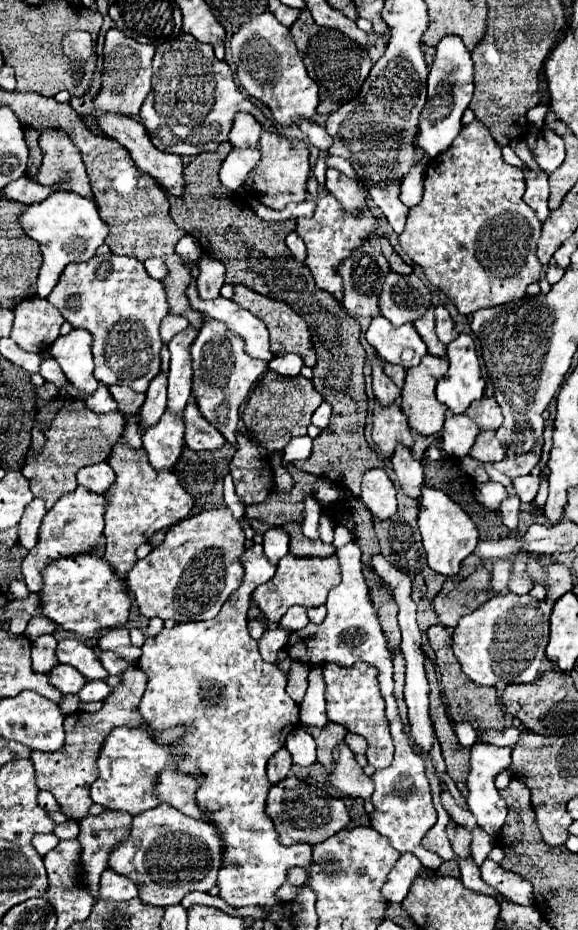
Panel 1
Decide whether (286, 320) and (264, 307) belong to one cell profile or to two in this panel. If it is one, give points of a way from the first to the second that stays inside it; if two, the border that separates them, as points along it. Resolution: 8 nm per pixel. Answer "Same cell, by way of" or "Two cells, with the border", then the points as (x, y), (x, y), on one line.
Same cell, by way of (287, 314)

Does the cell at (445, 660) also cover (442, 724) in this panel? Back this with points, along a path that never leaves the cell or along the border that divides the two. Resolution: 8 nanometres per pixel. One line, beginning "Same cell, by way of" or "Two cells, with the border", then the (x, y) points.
Two cells, with the border (434, 662), (438, 671), (439, 683), (441, 683), (442, 696), (446, 703), (446, 712), (453, 725)

